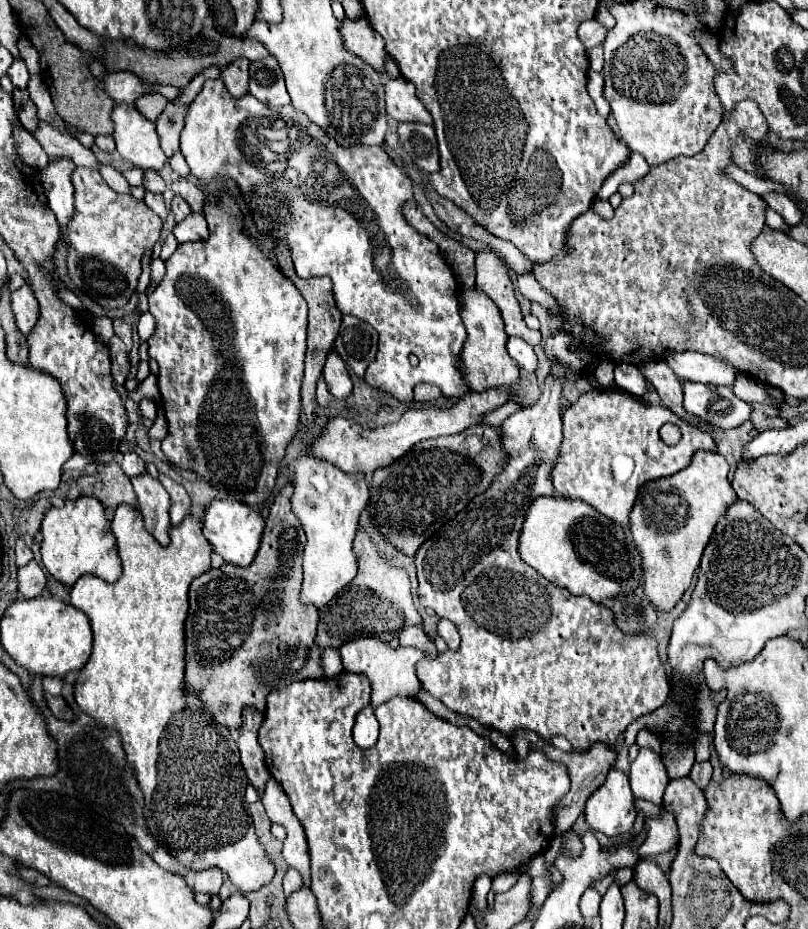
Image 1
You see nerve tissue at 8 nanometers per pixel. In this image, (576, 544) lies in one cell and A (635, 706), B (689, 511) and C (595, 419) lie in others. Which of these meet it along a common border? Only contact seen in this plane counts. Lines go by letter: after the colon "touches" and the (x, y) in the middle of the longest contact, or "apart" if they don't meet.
A: touches (535, 569)
B: touches (638, 555)
C: touches (594, 509)

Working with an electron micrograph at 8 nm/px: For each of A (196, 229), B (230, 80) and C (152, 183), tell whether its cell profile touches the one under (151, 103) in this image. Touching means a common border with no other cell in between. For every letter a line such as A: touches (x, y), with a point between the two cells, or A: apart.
A: apart
B: apart
C: apart

